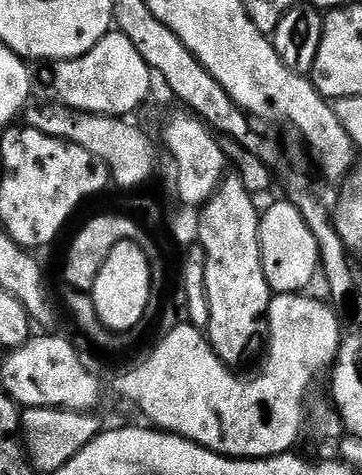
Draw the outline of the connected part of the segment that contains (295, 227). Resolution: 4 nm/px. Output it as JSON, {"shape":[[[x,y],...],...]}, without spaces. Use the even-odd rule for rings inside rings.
{"shape":[[[288,199],[277,201],[269,210],[261,213],[261,230],[259,231],[261,244],[261,258],[263,259],[263,275],[267,275],[267,283],[274,294],[299,293],[304,294],[305,289],[313,281],[313,276],[318,276],[321,264],[321,253],[310,227],[304,222],[300,210]]]}

